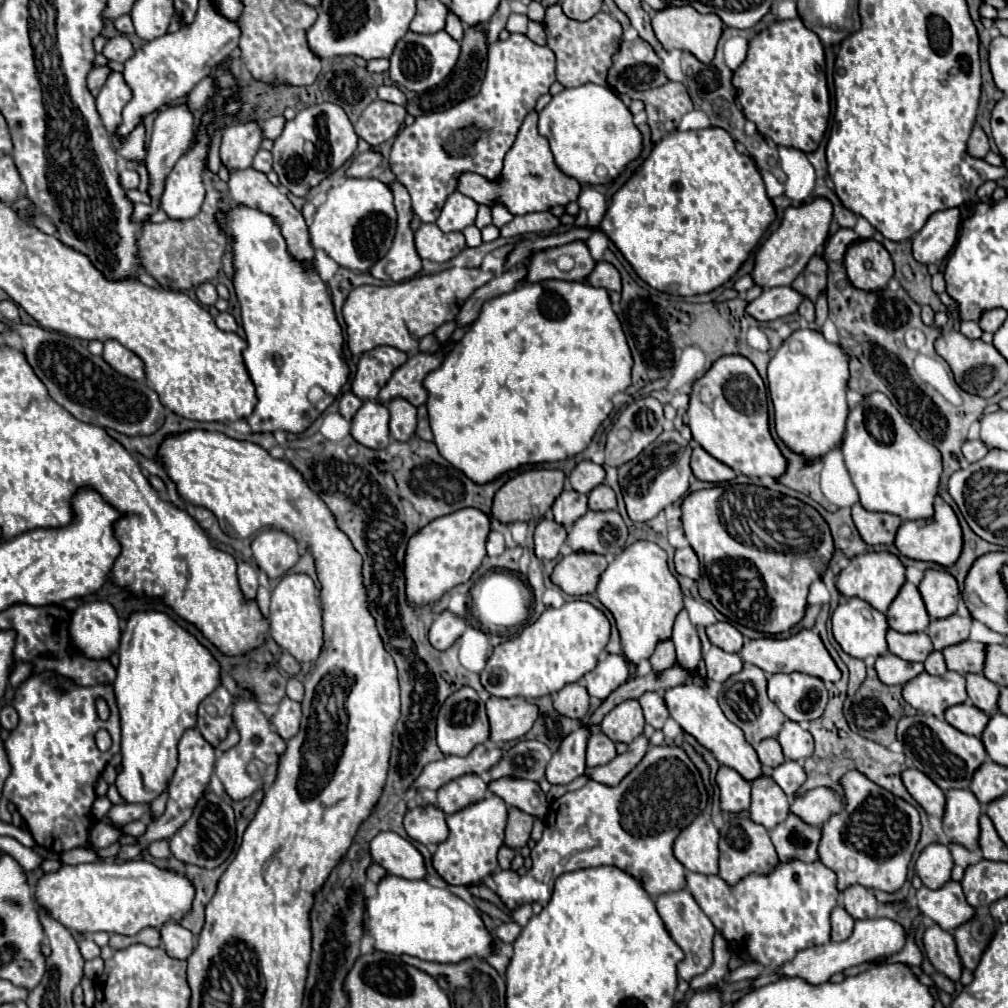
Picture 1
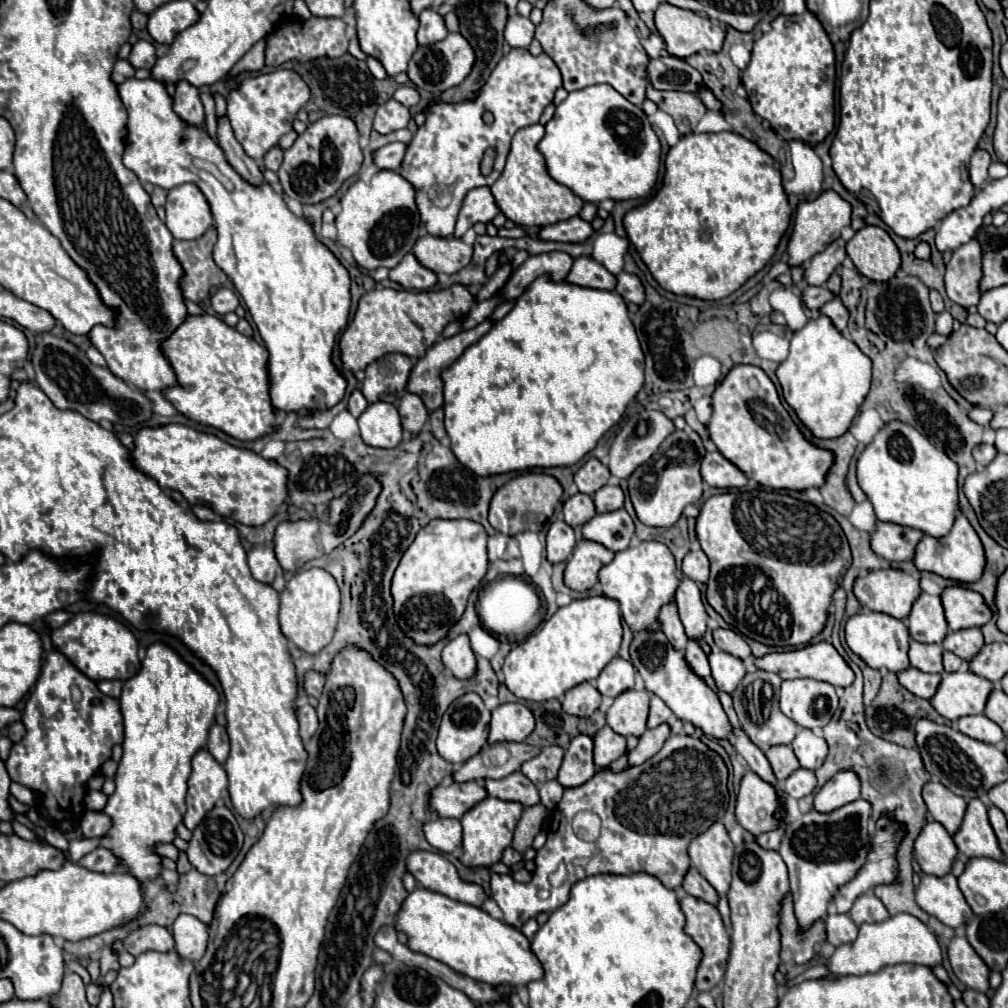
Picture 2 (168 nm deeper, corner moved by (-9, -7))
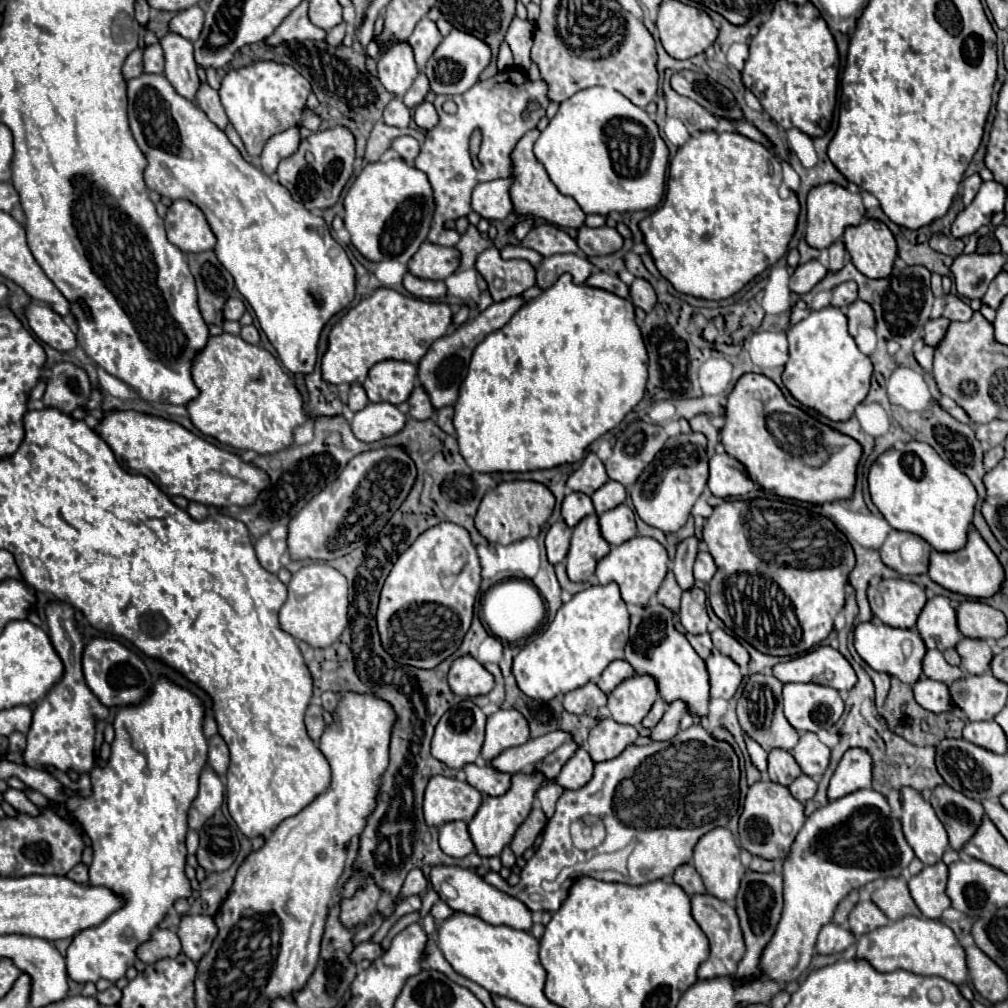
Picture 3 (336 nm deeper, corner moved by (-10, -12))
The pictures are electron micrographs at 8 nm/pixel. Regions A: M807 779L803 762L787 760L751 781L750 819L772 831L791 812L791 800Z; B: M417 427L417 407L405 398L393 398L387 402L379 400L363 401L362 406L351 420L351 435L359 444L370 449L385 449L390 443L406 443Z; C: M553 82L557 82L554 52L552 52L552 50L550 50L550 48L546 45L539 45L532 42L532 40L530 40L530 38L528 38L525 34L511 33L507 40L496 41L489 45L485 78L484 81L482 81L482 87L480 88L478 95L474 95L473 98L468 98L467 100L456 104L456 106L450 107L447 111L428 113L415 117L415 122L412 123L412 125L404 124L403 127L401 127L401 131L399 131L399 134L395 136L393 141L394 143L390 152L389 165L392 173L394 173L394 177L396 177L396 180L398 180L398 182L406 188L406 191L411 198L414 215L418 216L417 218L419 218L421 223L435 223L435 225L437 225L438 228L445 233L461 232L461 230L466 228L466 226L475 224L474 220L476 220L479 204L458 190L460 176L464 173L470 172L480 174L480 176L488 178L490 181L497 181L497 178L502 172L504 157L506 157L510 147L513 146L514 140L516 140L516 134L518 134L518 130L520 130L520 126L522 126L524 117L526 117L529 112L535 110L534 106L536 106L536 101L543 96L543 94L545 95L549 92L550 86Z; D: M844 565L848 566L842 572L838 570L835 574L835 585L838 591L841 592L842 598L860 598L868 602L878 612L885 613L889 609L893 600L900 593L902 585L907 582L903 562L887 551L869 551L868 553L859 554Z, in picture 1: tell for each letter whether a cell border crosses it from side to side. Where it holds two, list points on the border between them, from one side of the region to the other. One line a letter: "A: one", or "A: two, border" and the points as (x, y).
A: two, border (770, 772), (770, 777), (790, 800)
B: two, border (386, 402), (388, 430), (392, 441)
C: two, border (457, 189), (445, 200), (435, 219), (435, 223)
D: one

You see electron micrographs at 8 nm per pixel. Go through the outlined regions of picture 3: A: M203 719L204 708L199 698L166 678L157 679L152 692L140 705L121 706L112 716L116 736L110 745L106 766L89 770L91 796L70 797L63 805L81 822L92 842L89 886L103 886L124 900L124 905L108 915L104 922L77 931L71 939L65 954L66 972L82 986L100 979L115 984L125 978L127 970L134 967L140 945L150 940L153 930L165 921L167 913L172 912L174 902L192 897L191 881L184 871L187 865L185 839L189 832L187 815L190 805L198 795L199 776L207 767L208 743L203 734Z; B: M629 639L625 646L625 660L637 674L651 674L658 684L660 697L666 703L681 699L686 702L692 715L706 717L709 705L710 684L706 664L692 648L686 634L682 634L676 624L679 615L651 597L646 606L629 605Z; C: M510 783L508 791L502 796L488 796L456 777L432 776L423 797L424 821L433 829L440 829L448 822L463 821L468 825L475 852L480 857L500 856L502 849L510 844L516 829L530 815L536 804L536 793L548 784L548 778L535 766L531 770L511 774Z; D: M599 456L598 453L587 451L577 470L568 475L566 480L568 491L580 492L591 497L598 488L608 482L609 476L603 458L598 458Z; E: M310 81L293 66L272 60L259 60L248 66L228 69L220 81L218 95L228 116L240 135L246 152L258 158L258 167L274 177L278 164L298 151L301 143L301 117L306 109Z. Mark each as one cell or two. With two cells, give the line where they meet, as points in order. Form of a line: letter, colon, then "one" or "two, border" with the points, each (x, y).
A: one
B: one
C: two, border (483, 795), (479, 806), (468, 823)
D: one
E: two, border (299, 124), (289, 125), (283, 130), (274, 133), (265, 142), (258, 157)

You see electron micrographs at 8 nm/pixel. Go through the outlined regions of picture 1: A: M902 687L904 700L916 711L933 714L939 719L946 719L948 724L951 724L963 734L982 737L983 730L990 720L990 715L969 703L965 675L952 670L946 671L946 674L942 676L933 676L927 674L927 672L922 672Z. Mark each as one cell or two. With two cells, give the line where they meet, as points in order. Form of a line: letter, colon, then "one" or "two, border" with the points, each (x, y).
A: two, border (968, 701), (966, 700), (948, 707), (944, 712), (945, 718)

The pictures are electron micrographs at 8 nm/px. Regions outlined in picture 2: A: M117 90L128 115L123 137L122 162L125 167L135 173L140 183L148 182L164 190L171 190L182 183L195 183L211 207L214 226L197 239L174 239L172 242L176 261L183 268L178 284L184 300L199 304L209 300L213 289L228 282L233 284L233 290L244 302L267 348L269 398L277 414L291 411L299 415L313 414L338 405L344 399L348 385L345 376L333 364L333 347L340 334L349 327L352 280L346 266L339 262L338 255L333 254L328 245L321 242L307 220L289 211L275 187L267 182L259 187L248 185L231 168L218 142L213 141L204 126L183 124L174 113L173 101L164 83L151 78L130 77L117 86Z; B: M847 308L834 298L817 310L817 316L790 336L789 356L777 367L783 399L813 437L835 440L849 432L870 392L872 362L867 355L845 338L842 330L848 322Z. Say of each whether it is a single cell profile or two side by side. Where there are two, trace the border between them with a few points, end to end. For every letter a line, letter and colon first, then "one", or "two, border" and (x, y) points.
A: two, border (214, 225), (217, 237), (212, 249), (212, 259), (228, 276), (229, 281)
B: two, border (817, 315), (825, 315), (839, 332)

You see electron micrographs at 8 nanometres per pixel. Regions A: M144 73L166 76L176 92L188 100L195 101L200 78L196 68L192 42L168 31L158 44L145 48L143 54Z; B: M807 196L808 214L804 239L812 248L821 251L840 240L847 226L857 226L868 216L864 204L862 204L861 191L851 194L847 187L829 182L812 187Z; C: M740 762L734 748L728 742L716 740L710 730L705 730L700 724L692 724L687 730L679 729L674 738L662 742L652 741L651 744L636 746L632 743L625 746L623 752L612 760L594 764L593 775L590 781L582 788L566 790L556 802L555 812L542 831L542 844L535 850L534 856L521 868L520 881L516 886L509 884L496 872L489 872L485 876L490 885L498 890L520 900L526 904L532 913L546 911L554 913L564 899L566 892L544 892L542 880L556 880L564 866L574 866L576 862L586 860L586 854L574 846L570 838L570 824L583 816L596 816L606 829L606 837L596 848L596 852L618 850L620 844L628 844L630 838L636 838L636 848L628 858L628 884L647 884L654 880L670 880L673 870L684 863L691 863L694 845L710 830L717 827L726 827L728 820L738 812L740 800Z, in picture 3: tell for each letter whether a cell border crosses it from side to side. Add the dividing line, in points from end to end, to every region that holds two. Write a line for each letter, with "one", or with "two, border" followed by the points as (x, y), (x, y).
A: two, border (159, 42), (162, 48), (164, 63), (163, 74)
B: one
C: one

